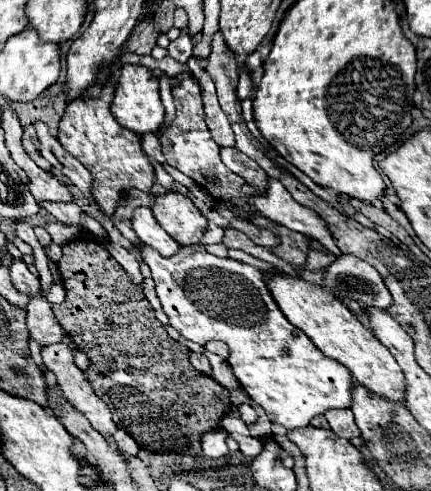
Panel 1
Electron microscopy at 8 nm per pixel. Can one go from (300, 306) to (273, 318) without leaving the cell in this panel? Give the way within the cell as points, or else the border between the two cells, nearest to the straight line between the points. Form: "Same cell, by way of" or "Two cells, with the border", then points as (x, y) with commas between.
Two cells, with the border (267, 278), (269, 291), (271, 291), (273, 299), (279, 305), (279, 309), (283, 311), (283, 315), (295, 327), (306, 333), (313, 344)

